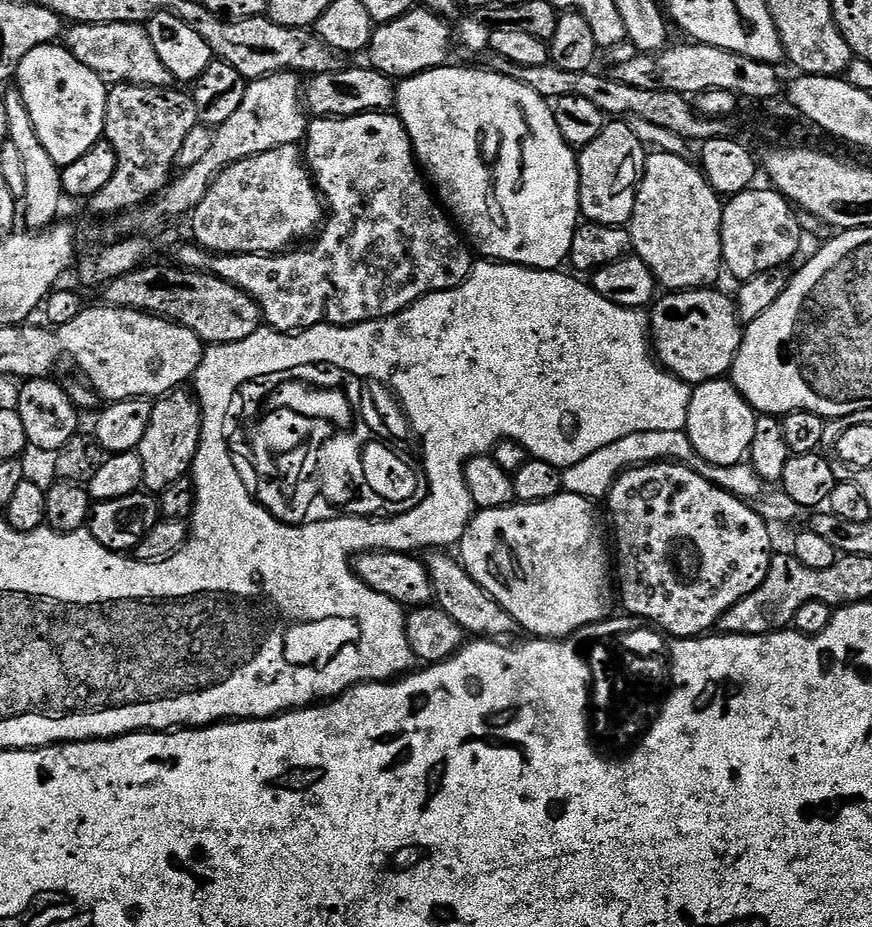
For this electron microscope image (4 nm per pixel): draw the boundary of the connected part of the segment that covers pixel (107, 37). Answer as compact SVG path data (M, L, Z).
M114 22L113 24L72 24L63 33L62 44L68 49L82 66L90 66L98 78L102 78L105 84L144 84L147 88L166 88L173 83L170 70L162 63L162 58L158 58L158 50L154 50L154 42L150 42L150 34L144 24L123 24Z

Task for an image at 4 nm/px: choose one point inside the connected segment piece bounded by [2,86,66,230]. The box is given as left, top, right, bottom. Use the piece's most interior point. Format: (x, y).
(41, 204)

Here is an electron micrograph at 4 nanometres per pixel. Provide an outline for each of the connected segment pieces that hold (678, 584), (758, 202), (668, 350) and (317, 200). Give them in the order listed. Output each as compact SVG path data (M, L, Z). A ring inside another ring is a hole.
M657 462L654 464L641 464L640 467L629 468L623 471L606 497L606 508L616 508L616 512L624 512L620 508L646 508L648 510L648 621L659 626L673 638L699 638L711 633L719 625L729 610L742 598L746 598L766 578L770 570L770 562L774 555L772 549L772 536L768 533L770 524L763 520L752 508L751 503L745 502L733 492L727 492L725 488L714 486L714 482L708 482L702 478L702 474L696 474L684 464L675 462Z
M760 187L739 192L724 204L720 231L723 267L736 282L754 278L754 274L762 274L762 270L785 267L789 263L787 260L800 248L801 217L779 192Z
M672 290L650 308L650 339L657 361L693 386L727 377L744 337L735 299L729 293L712 291L716 290Z
M287 144L234 162L226 170L222 170L210 186L206 198L202 198L196 211L191 213L191 239L209 254L279 254L315 237L325 219L326 205L319 188L314 186L305 153L297 145Z

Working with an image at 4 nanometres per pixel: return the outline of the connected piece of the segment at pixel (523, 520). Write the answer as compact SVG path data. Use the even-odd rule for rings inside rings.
M563 491L560 495L550 498L546 502L537 504L522 504L513 502L507 508L485 508L477 511L464 531L464 536L458 545L458 559L466 571L486 590L492 597L503 606L506 611L516 620L521 629L524 628L536 638L567 638L573 636L578 630L582 630L591 624L600 624L613 615L612 600L614 604L614 564L610 559L610 544L604 541L604 532L596 525L596 512L593 501L578 494Z

